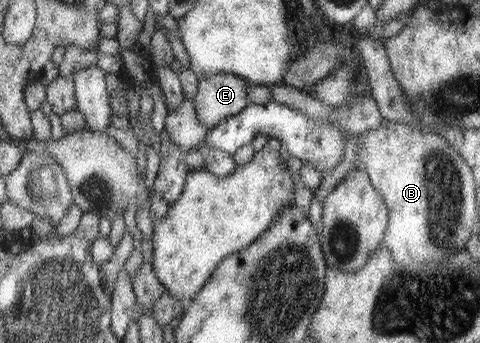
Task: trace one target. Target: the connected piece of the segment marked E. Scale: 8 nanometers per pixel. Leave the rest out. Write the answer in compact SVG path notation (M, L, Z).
M235 74L202 78L194 100L202 123L213 129L223 120L243 112L250 104L250 84Z

